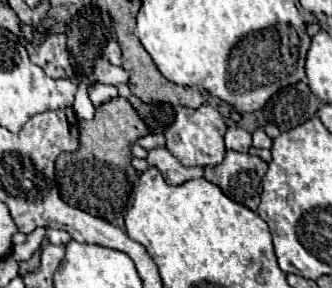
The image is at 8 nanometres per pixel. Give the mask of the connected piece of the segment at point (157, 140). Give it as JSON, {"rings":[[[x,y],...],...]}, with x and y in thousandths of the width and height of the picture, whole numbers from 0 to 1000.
{"rings":[[[449,462],[449,469],[425,476],[413,497],[419,497],[431,517],[455,524],[455,517],[467,517],[467,510],[497,510],[497,476],[491,476],[491,469],[467,469],[467,462]]]}

